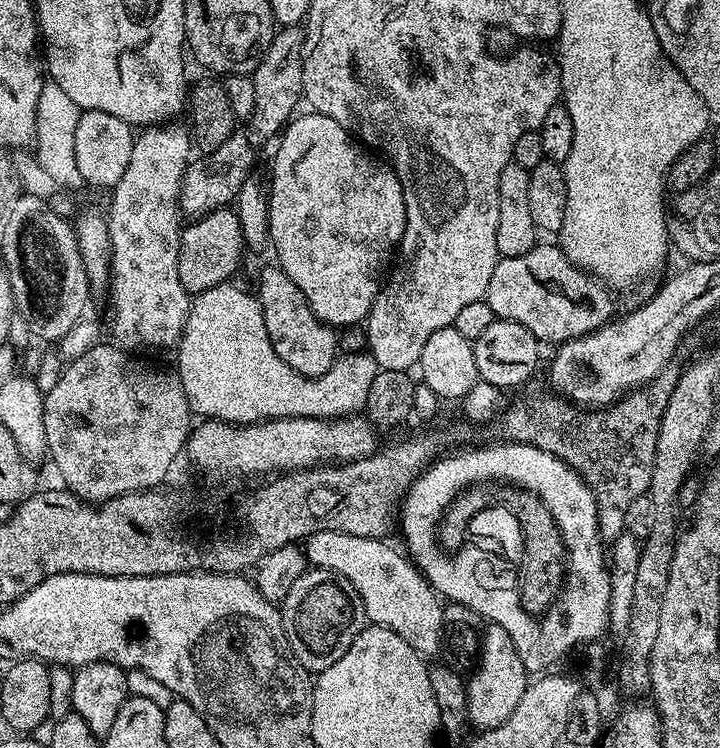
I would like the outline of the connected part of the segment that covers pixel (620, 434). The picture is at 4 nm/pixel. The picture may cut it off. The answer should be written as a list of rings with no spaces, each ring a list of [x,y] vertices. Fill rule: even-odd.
[[[665,370],[641,388],[625,392],[615,404],[603,410],[577,408],[552,394],[509,403],[498,417],[504,435],[501,437],[514,444],[532,444],[546,450],[573,468],[596,499],[601,541],[611,542],[625,527],[624,511],[639,496],[641,499],[650,486],[658,430],[676,377],[675,371]]]

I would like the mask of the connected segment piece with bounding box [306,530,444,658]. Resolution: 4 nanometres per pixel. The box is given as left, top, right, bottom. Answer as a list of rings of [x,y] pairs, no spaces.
[[[326,530],[325,532],[314,532],[307,537],[306,555],[309,565],[325,568],[334,574],[342,574],[342,578],[346,578],[350,582],[350,586],[354,586],[354,590],[358,590],[364,603],[365,617],[372,624],[381,624],[383,628],[394,630],[394,634],[401,636],[415,652],[419,652],[425,658],[431,658],[439,648],[441,651],[444,640],[444,604],[411,559],[399,547],[397,547],[398,549],[391,548],[387,544],[388,542],[387,539],[375,536],[358,538],[354,534]]]

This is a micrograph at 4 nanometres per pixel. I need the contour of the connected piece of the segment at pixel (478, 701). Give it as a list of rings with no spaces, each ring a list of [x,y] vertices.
[[[492,624],[483,629],[482,647],[475,668],[476,673],[472,677],[469,675],[466,680],[468,719],[471,727],[483,730],[502,726],[502,722],[506,722],[506,718],[510,718],[510,714],[514,714],[515,706],[521,701],[523,692],[528,688],[530,673],[525,668],[514,642],[510,642],[510,634],[506,630],[502,630],[500,624]]]

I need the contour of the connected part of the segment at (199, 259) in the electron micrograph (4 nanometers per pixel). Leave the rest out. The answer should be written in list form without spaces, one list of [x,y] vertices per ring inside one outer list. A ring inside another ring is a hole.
[[[231,207],[219,208],[205,216],[197,216],[180,234],[178,250],[178,278],[190,294],[199,294],[219,284],[229,283],[240,268],[240,259],[246,256],[242,226]]]

